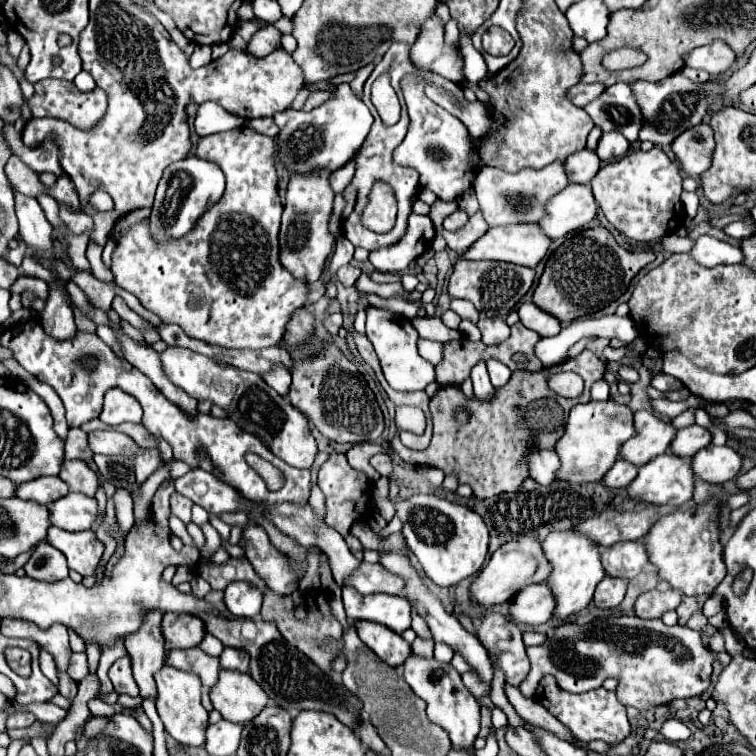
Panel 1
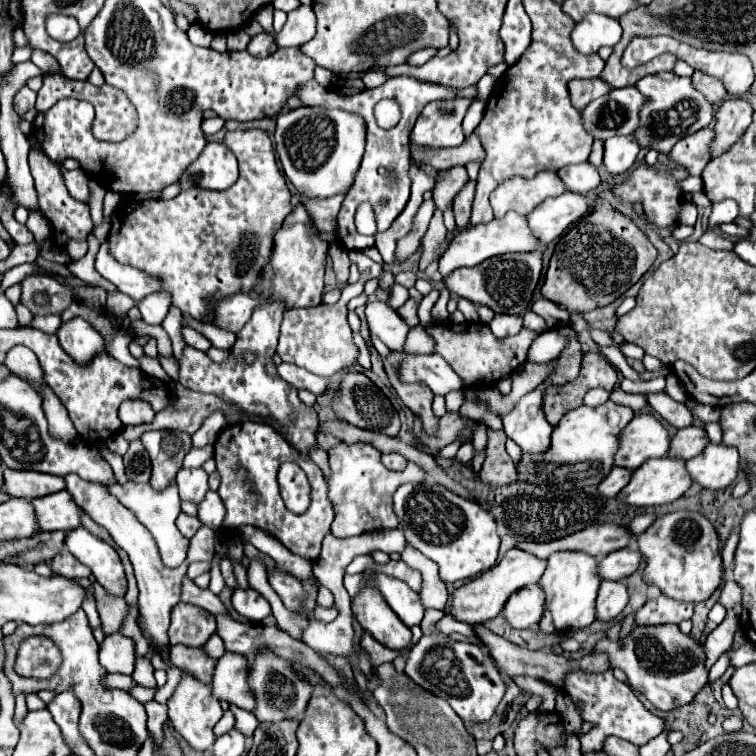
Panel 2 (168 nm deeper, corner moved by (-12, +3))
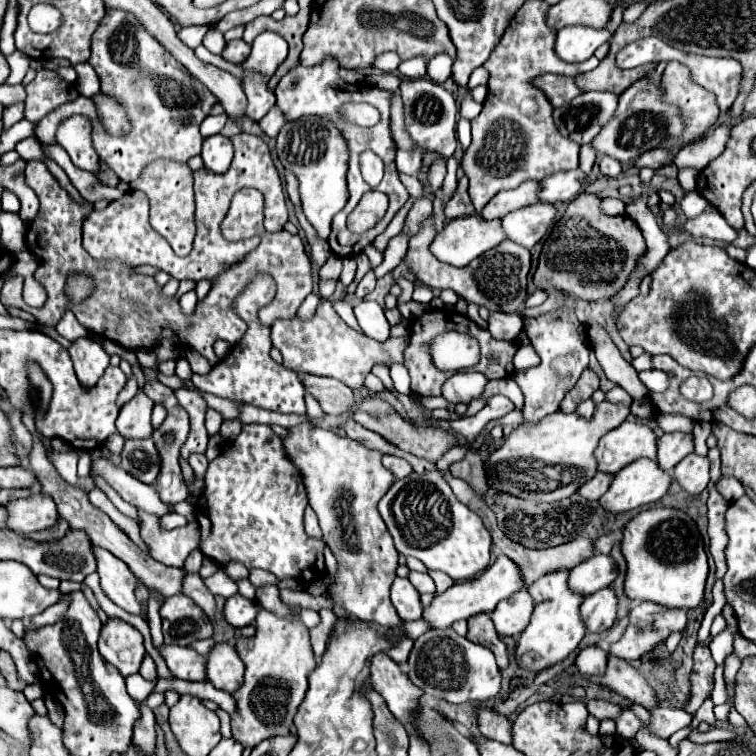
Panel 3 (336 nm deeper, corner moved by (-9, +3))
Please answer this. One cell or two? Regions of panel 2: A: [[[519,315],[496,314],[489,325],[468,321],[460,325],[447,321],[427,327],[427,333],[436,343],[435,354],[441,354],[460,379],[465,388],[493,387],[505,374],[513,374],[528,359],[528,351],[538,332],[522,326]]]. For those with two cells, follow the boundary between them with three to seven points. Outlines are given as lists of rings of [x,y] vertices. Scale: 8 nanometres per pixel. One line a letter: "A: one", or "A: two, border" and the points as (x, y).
A: two, border (489, 325), (491, 332), (496, 337), (510, 336), (523, 327)

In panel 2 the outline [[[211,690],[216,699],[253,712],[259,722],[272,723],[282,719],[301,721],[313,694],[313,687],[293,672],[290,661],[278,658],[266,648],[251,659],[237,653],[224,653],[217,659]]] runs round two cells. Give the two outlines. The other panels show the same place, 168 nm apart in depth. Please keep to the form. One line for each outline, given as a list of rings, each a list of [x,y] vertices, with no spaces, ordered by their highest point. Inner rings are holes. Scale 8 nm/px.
[[[262,648],[256,656],[250,659],[248,681],[256,698],[253,713],[259,722],[274,723],[282,719],[296,719],[297,721],[303,719],[309,699],[313,694],[313,687],[293,672],[290,661],[282,660],[273,655],[273,652]]]
[[[224,653],[216,662],[211,683],[212,695],[227,701],[229,705],[253,712],[256,698],[248,681],[248,672],[250,658],[237,653]]]

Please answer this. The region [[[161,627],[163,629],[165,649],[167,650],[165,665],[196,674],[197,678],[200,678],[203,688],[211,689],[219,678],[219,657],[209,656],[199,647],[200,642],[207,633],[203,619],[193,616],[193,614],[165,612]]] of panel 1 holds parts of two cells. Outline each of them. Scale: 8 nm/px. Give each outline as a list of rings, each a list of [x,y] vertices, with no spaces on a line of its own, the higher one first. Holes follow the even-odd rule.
[[[165,612],[161,627],[167,651],[199,647],[207,633],[203,619],[193,614]]]
[[[200,647],[167,651],[165,665],[196,674],[206,689],[211,689],[219,678],[219,657],[205,654]]]

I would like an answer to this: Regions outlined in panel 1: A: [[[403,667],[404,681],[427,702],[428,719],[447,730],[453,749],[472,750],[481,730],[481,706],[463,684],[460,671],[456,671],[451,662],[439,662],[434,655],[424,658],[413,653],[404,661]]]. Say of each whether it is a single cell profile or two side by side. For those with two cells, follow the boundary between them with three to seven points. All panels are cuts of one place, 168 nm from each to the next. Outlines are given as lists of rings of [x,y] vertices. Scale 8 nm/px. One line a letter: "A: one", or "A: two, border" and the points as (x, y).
A: one

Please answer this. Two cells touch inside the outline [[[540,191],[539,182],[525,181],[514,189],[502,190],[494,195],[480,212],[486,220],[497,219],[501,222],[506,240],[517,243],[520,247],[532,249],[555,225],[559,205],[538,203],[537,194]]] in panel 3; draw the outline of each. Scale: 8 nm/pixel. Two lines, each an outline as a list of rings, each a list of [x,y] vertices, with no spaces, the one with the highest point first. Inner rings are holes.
[[[532,180],[525,181],[514,189],[499,191],[485,205],[480,215],[486,220],[500,220],[500,217],[508,215],[512,211],[538,203],[539,191],[539,182]]]
[[[535,203],[500,217],[506,240],[532,249],[555,225],[559,205]]]

